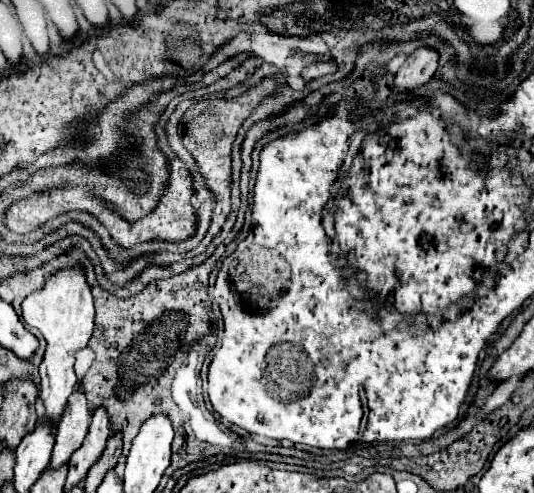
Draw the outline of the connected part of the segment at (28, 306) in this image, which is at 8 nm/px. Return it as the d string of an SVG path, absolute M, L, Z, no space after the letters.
M71 265L65 269L59 269L51 273L45 279L45 285L33 293L29 293L23 303L23 319L29 327L35 327L41 331L41 335L47 341L45 357L39 365L41 373L41 391L39 395L45 401L45 417L59 419L67 399L77 383L73 365L75 365L75 353L87 345L89 337L93 335L93 317L95 317L95 305L91 287L85 279L85 269L81 265Z

